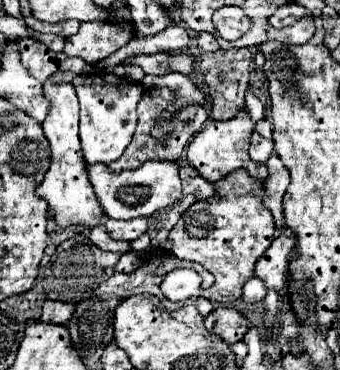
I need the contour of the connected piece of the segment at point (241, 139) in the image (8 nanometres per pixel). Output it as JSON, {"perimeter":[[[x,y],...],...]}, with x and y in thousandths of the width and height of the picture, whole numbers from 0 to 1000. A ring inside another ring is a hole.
{"perimeter":[[[724,300],[700,305],[700,316],[688,316],[676,327],[624,327],[618,338],[606,338],[594,349],[594,359],[571,365],[565,386],[553,392],[547,430],[582,462],[588,478],[600,478],[606,489],[624,489],[624,495],[635,495],[641,484],[665,478],[671,468],[694,462],[694,457],[724,457],[747,484],[776,489],[788,478],[782,446],[759,446],[759,441],[735,435],[735,424],[729,424],[729,392],[735,392],[741,349],[747,343],[741,343],[741,327],[735,327]]]}

